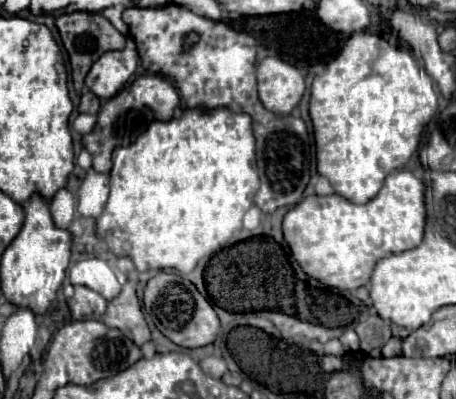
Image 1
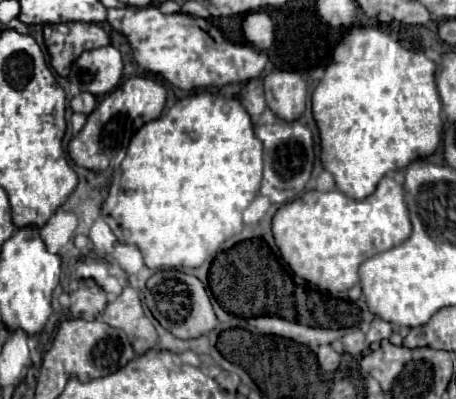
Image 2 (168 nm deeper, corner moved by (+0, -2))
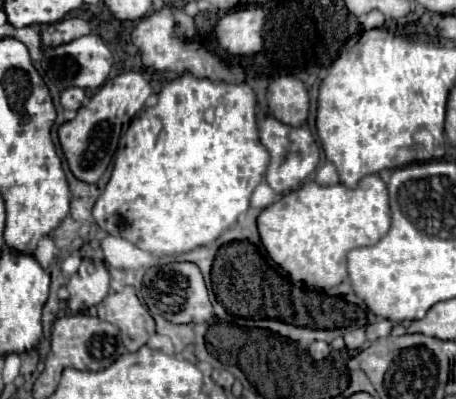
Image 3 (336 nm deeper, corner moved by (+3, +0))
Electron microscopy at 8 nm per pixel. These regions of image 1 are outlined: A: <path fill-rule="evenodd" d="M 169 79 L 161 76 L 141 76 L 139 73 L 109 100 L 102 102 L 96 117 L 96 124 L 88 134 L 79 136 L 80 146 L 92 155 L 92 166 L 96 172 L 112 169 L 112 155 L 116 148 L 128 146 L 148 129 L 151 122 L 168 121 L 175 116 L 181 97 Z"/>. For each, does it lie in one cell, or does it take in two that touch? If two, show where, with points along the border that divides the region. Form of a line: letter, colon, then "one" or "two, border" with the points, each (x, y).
A: one

